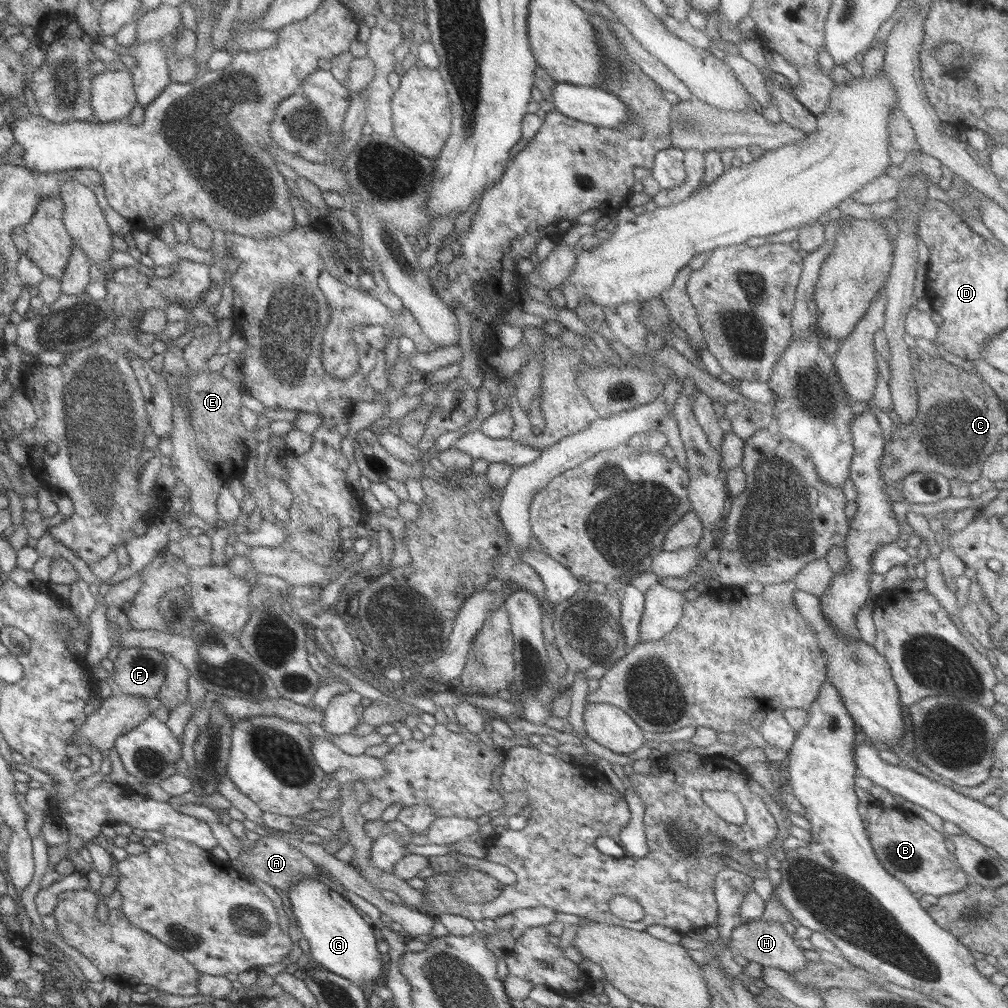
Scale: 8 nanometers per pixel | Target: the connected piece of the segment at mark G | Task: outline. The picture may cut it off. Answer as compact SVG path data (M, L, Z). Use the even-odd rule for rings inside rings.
M299 879L289 885L287 898L291 906L297 930L309 945L311 963L336 976L347 979L366 993L381 978L380 954L375 948L376 929L338 889L331 890L317 879Z

